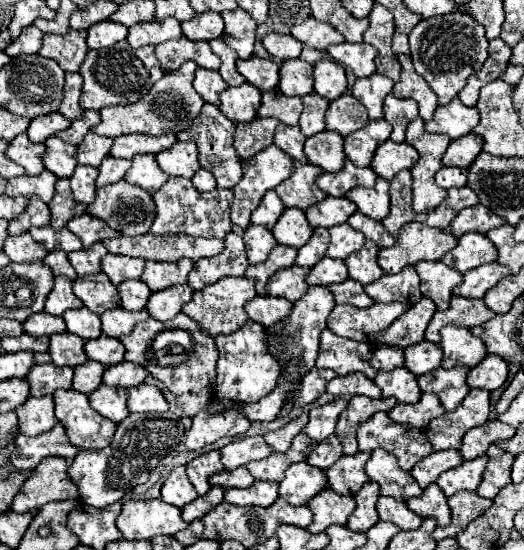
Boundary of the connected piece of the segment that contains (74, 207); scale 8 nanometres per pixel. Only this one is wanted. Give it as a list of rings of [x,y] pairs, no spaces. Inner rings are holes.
[[[58,180],[56,182],[56,194],[48,204],[50,214],[52,214],[52,220],[50,220],[52,228],[64,228],[68,224],[68,220],[72,220],[72,218],[76,218],[76,216],[86,212],[86,204],[80,204],[76,200],[72,200],[70,186],[66,190],[62,190],[60,184],[70,184],[70,182],[68,180]]]

